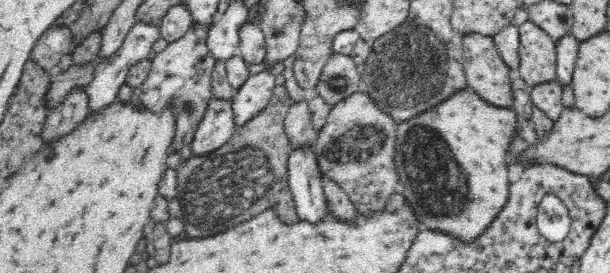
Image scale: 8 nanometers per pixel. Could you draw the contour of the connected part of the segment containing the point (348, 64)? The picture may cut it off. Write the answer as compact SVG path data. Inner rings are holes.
M333 54L317 84L320 97L335 105L362 88L361 75L350 56Z

